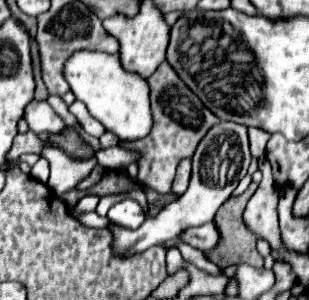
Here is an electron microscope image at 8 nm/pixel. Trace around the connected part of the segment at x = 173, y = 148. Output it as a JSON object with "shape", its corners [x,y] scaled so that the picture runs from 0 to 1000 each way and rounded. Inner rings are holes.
{"shape":[[[524,207],[518,227],[505,227],[505,240],[479,260],[479,280],[485,280],[485,333],[498,387],[492,440],[460,467],[395,473],[395,487],[447,500],[460,513],[460,527],[447,533],[453,553],[447,600],[479,627],[537,647],[550,640],[576,540],[628,513],[641,473],[673,440],[673,427],[686,427],[706,407],[706,393],[647,340],[647,327],[634,327],[621,300],[602,293],[583,253],[557,240],[557,220],[544,220],[544,207]]]}

